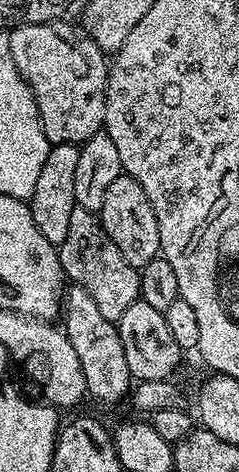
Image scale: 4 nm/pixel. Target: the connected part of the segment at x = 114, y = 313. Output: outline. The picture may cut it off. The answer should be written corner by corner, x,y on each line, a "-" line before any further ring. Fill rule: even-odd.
75,207
69,217
69,230
65,241
57,244
57,250
64,276
74,286
85,289
85,293
93,297
98,311
111,323
118,324
120,317
125,314
125,309
140,302
139,271
129,265
125,257
121,257
121,249
113,245
96,212

